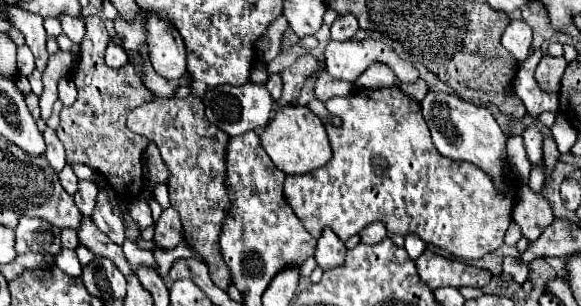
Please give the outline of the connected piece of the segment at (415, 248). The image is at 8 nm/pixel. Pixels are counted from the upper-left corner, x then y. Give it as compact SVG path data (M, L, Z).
M409 236L409 238L405 238L405 250L407 250L409 258L415 260L425 250L425 244L421 244L421 240L417 236Z

